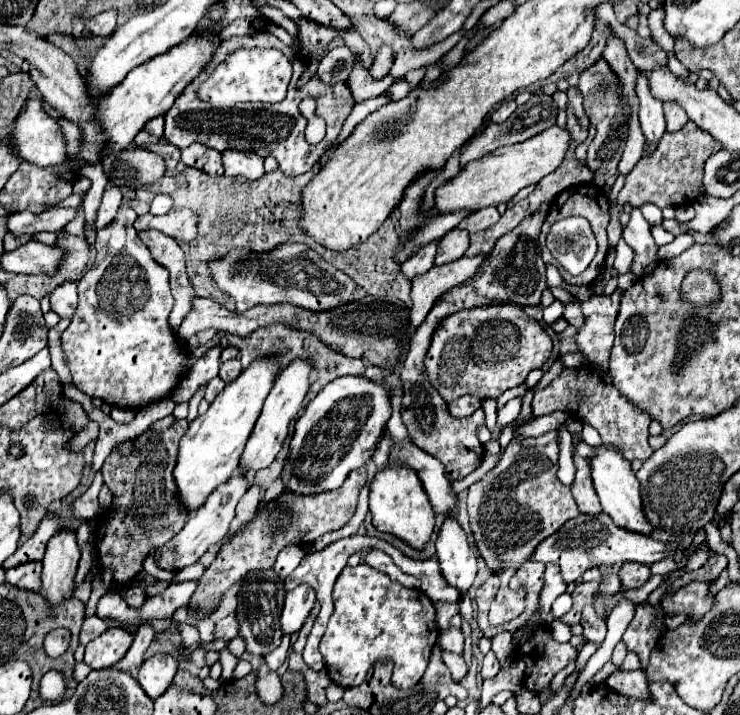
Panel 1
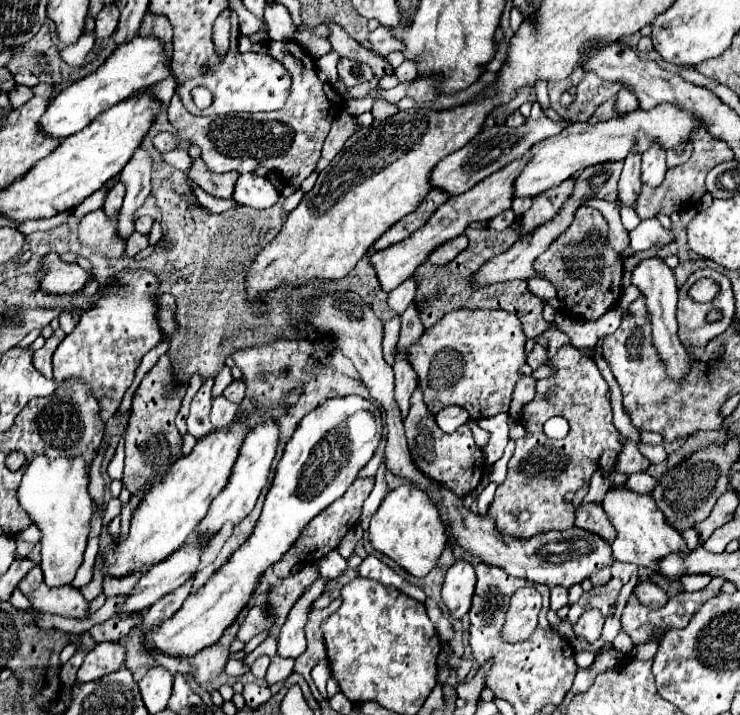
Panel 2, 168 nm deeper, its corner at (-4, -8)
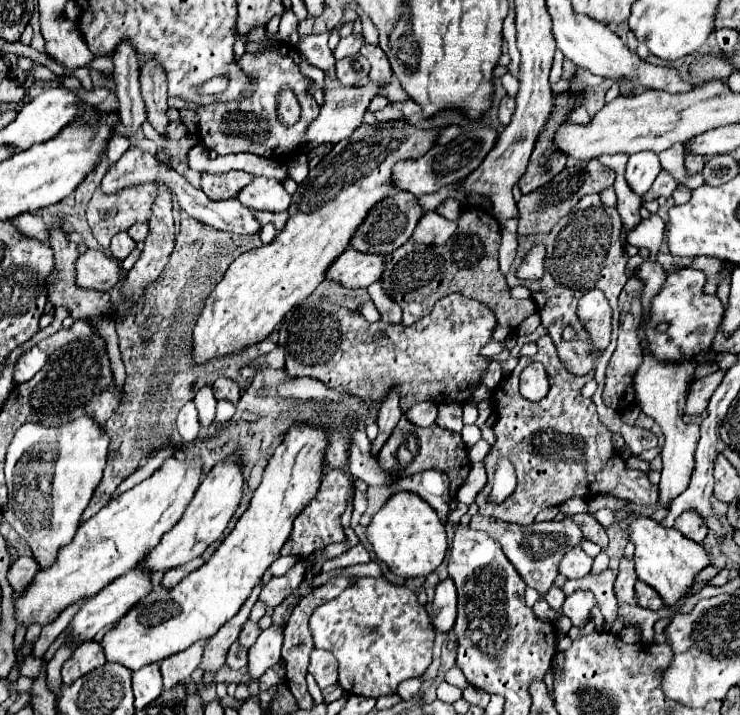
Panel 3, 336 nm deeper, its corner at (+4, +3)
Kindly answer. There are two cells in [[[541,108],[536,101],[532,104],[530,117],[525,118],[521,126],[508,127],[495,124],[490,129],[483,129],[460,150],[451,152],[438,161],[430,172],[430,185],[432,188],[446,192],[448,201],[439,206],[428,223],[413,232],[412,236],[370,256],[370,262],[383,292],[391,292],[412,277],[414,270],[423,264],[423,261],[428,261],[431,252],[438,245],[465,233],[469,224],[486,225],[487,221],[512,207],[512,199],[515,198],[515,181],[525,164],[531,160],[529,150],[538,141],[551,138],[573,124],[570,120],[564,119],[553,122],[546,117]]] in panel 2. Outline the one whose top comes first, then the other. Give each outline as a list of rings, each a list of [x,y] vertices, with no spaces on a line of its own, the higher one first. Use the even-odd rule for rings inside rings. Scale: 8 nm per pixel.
[[[536,101],[532,104],[530,117],[525,118],[524,124],[521,126],[508,127],[495,124],[490,129],[483,129],[482,132],[473,136],[472,140],[469,140],[468,144],[460,148],[460,150],[451,152],[444,159],[439,160],[438,164],[430,172],[429,179],[432,188],[438,188],[438,190],[446,192],[448,197],[464,194],[464,192],[470,190],[478,182],[486,179],[490,174],[498,172],[498,170],[505,168],[506,164],[509,164],[512,160],[524,155],[525,152],[529,152],[538,141],[551,138],[551,136],[563,132],[566,127],[573,124],[570,120],[564,119],[559,122],[553,122],[550,118],[546,117],[541,108],[539,102]]]
[[[525,152],[524,155],[506,164],[505,168],[494,172],[494,174],[490,174],[486,179],[478,182],[478,184],[464,192],[464,194],[448,197],[448,201],[438,207],[423,228],[419,228],[416,232],[412,233],[412,236],[409,236],[409,238],[406,238],[406,240],[402,242],[398,242],[398,244],[389,246],[389,248],[385,248],[385,250],[374,252],[372,256],[370,256],[370,262],[374,267],[377,280],[383,292],[391,292],[394,288],[398,287],[398,285],[412,277],[414,270],[416,270],[420,264],[423,264],[423,261],[428,261],[431,252],[433,252],[438,245],[465,233],[469,224],[479,223],[486,225],[487,221],[492,220],[495,216],[510,209],[512,207],[512,199],[515,198],[515,181],[529,160],[531,160],[531,153]]]

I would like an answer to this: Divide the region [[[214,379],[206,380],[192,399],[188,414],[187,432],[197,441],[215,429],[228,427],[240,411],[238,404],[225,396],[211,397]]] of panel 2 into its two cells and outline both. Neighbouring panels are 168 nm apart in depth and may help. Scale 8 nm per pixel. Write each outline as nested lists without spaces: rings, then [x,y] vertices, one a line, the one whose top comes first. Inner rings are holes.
[[[214,379],[206,380],[206,383],[203,383],[200,390],[196,392],[191,401],[192,404],[190,404],[190,411],[186,420],[187,432],[197,441],[214,431],[214,426],[210,421],[213,385]]]
[[[225,396],[213,397],[210,421],[214,426],[214,430],[228,427],[232,421],[235,421],[235,416],[239,411],[239,405],[230,402]]]

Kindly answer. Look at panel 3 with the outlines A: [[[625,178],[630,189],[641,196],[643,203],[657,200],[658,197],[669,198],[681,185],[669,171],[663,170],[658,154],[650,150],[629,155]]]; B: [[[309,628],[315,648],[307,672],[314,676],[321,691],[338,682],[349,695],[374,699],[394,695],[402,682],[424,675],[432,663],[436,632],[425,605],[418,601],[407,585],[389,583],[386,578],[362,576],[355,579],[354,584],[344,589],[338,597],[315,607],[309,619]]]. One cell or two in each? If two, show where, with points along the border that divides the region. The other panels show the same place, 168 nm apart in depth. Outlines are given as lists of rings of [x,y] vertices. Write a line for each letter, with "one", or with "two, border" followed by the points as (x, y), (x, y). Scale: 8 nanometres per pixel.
A: two, border (662, 170), (656, 175), (651, 185), (641, 196)
B: two, border (315, 648), (327, 650), (334, 657), (338, 664), (338, 681)

